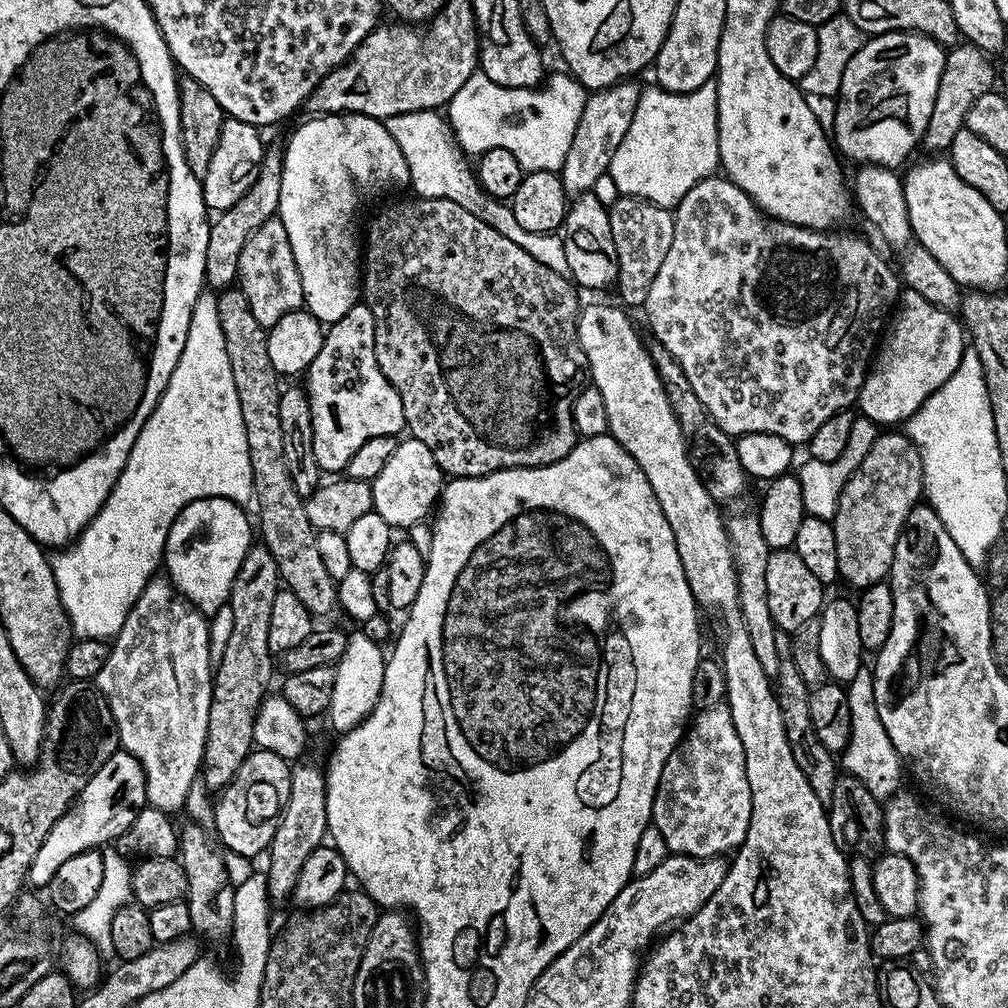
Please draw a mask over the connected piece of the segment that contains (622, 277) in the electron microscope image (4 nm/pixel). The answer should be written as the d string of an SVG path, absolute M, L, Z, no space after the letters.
M620 196L608 208L608 217L618 262L614 288L615 291L620 291L619 303L629 309L639 309L646 302L650 286L666 258L666 250L670 250L670 242L674 239L673 213L649 200L639 200L636 196Z

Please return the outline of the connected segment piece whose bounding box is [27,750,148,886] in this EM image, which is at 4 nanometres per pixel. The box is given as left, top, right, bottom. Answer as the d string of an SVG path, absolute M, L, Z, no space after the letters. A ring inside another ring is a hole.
M118 750L96 771L94 778L86 782L86 786L68 812L62 814L58 822L54 822L50 834L46 834L42 846L38 846L34 862L28 867L27 883L46 886L50 878L54 878L58 866L66 862L66 858L74 858L83 852L116 842L128 831L147 804L146 778L138 758L134 758L134 754Z

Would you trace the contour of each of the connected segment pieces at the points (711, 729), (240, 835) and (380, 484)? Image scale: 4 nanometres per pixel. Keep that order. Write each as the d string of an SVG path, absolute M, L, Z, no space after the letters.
M727 703L697 711L666 766L662 766L652 803L651 827L662 834L669 853L705 860L739 849L748 833L751 809L746 758Z
M253 750L242 762L240 769L234 774L234 778L219 793L220 801L215 801L216 831L220 836L219 843L227 851L234 854L256 858L256 855L267 853L274 838L274 830L278 830L280 816L284 813L286 802L290 798L290 774L292 769L289 761L283 760L278 754L267 750Z
M405 438L397 443L394 454L390 454L390 462L382 466L382 474L374 477L370 483L372 511L382 514L382 518L386 518L394 530L409 530L415 524L429 519L442 495L446 476L441 472L438 462L434 462L434 454L430 454L430 446L426 446L426 442Z

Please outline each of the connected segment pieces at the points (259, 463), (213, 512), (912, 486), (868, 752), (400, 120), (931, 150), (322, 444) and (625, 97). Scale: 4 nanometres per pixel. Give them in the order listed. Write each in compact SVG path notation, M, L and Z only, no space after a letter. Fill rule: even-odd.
M239 287L225 288L217 295L216 309L218 322L222 326L222 338L226 338L226 358L230 358L230 374L234 374L234 390L238 390L238 407L242 409L242 426L246 426L246 446L250 454L250 474L252 475L252 496L256 500L256 508L260 511L258 520L258 536L270 550L274 562L278 566L283 587L293 592L306 610L310 610L313 617L328 616L337 611L336 585L334 578L326 570L318 551L317 529L306 518L304 509L305 497L294 490L294 482L290 479L290 469L286 466L286 450L282 446L282 425L278 418L282 380L270 362L268 349L268 329L264 328L254 318L250 310L250 302L246 302L246 294Z
M202 496L190 502L172 522L163 567L173 588L200 612L213 614L228 603L232 583L254 543L254 524L239 508L235 499L227 496Z
M900 430L877 435L874 446L858 462L854 474L842 486L836 517L832 519L834 542L838 542L839 579L863 590L881 583L891 573L898 534L924 491L922 458L914 442Z
M861 666L858 674L847 685L846 691L850 702L852 729L850 730L850 742L842 753L843 771L847 775L858 778L858 782L862 782L862 786L866 786L866 790L870 790L870 794L874 794L877 800L887 801L888 797L896 795L901 787L902 761L878 718L871 671L867 667Z
M439 111L402 113L383 121L390 138L398 142L402 158L410 170L410 186L421 199L446 199L473 209L475 202L483 201L483 193L475 173L464 167L460 156L448 138L448 128Z
M957 42L945 51L944 65L942 66L942 78L938 78L938 94L934 98L934 110L930 114L930 122L924 131L922 148L928 154L944 154L949 151L954 142L954 138L961 130L963 130L966 122L966 114L970 112L970 106L974 106L974 102L978 98L982 98L982 94L993 91L998 84L998 68L994 63L993 57L989 53L984 52L978 46L967 42Z
M358 302L338 322L327 325L322 350L308 367L306 391L314 426L314 458L318 458L321 473L343 473L350 458L354 458L354 450L370 442L370 438L405 431L402 398L382 374L374 354L375 325L368 305Z
M629 78L609 88L593 91L584 103L582 118L578 118L578 130L574 130L574 142L570 142L570 151L566 153L566 162L560 167L560 181L569 197L575 198L583 192L592 191L598 178L608 174L608 167L614 158L614 150L626 136L630 122L634 118L634 110L638 106L641 85Z

